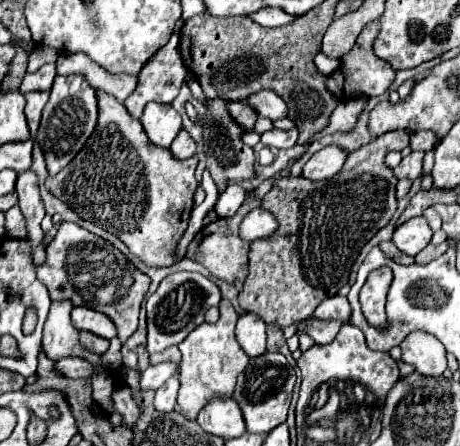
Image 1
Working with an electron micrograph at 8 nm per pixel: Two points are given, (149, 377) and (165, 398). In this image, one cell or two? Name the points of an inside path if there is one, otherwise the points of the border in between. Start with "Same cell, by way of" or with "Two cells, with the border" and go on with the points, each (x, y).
Two cells, with the border (156, 391), (158, 390), (158, 388), (161, 388), (172, 376), (178, 374)

